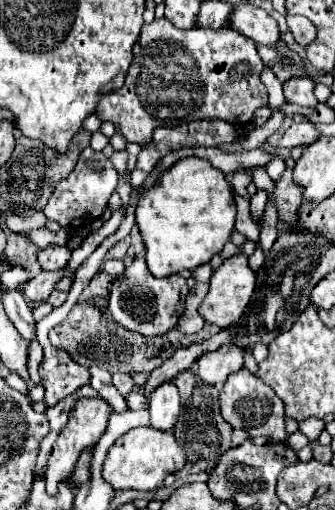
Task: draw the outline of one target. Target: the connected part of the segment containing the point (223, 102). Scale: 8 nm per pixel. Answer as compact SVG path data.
M160 18L142 26L140 38L134 44L134 60L126 74L124 86L100 98L96 116L100 120L112 122L118 134L122 134L128 142L136 142L140 146L152 142L152 134L156 128L180 126L182 122L190 120L226 120L236 122L236 126L246 126L252 122L258 108L268 106L268 92L260 82L262 66L264 62L256 52L256 44L228 26L224 30L178 30L166 18Z

